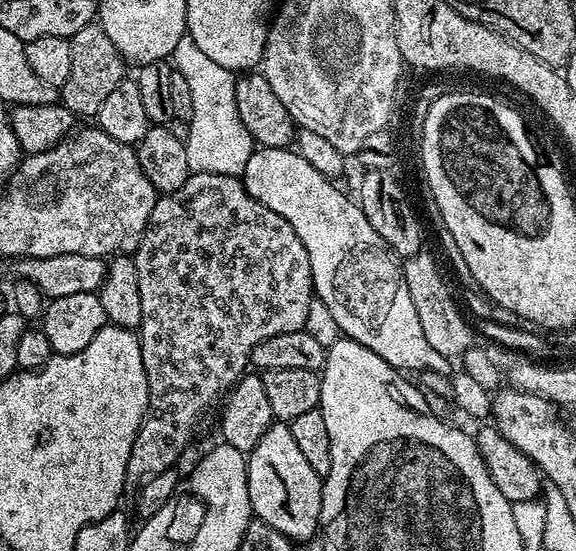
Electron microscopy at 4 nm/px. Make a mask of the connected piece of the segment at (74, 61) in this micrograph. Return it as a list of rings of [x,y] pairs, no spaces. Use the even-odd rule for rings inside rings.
[[[94,21],[83,25],[79,33],[70,35],[71,73],[67,81],[59,88],[59,102],[68,109],[74,117],[81,115],[96,116],[99,105],[113,90],[127,78],[127,64],[120,53],[111,45],[111,37],[103,33],[100,22]]]

